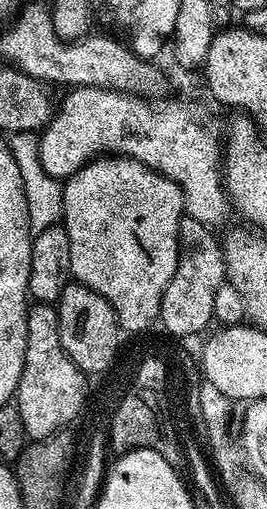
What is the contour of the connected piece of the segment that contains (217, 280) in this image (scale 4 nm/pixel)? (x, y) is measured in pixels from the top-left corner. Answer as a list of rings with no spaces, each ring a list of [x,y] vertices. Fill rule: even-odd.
[[[186,216],[179,219],[179,259],[173,280],[169,280],[169,288],[165,288],[159,309],[161,326],[179,338],[199,334],[210,324],[211,317],[215,314],[219,289],[225,286],[223,248],[220,239],[215,239],[215,232],[201,220]]]

